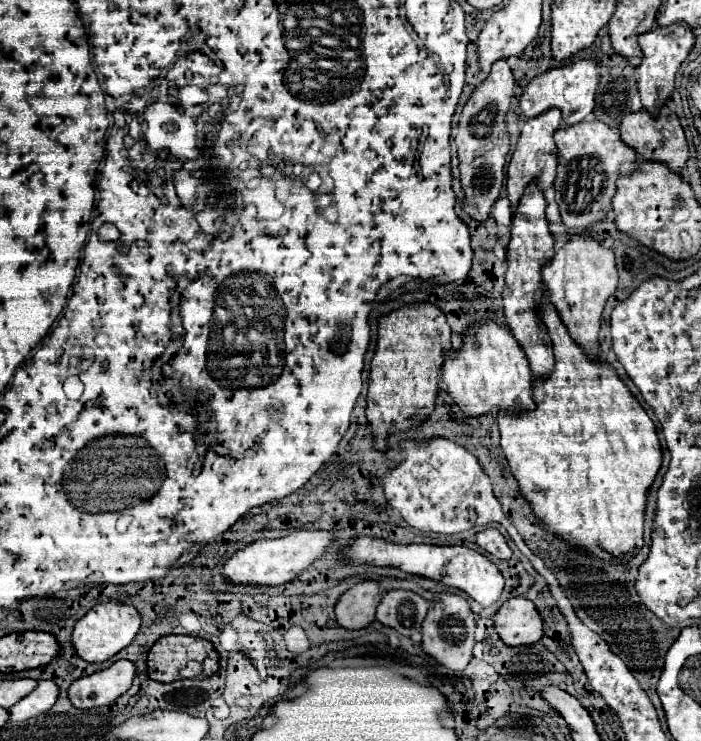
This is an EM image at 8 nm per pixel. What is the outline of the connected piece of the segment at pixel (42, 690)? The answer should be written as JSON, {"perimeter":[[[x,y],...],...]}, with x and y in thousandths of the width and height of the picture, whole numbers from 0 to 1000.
{"perimeter":[[[56,918],[50,931],[41,934],[41,939],[30,942],[24,950],[19,950],[10,961],[13,961],[13,972],[16,974],[27,974],[27,972],[41,972],[47,966],[56,966],[61,961],[67,961],[78,945],[81,945],[81,923],[73,918]]]}

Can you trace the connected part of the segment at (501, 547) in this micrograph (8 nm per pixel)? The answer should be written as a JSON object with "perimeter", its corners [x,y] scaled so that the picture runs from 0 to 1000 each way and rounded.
{"perimeter":[[[695,713],[695,715],[683,718],[683,721],[680,721],[680,734],[683,734],[692,745],[703,748],[703,750],[712,753],[712,756],[726,756],[726,753],[729,753],[729,740],[723,737],[723,729],[718,726],[718,721],[715,721],[712,715]]]}

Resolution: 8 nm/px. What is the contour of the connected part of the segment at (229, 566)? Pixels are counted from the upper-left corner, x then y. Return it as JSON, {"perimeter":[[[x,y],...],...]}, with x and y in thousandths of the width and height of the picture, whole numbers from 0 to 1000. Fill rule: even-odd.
{"perimeter":[[[427,715],[415,718],[404,726],[392,729],[364,729],[352,734],[350,740],[338,742],[318,764],[318,777],[330,788],[347,788],[347,791],[398,791],[415,785],[427,772],[432,772],[441,761],[455,756],[466,737],[475,731],[472,718],[464,715]]]}

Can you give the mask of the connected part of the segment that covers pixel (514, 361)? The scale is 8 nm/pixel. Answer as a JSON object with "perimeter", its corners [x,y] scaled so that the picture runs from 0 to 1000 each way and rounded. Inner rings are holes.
{"perimeter":[[[689,437],[678,448],[666,448],[655,475],[643,475],[629,497],[629,513],[649,545],[669,561],[692,561],[703,556],[749,556],[763,553],[760,502],[749,475],[740,470],[729,448],[712,437]]]}

